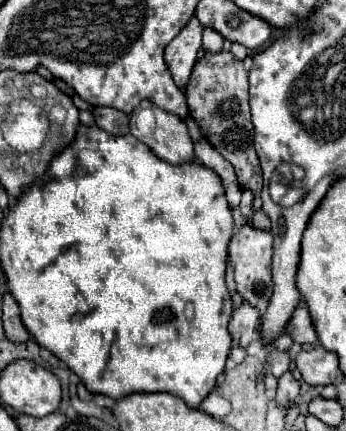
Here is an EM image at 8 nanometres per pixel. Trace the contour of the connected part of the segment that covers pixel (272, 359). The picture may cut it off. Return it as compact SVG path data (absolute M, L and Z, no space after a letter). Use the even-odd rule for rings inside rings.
M273 350L271 356L269 356L269 360L267 360L267 370L269 370L273 376L279 378L283 372L289 370L289 364L291 364L291 356L289 356L287 350L285 350L285 352Z

